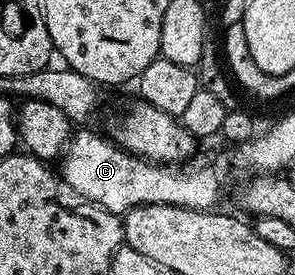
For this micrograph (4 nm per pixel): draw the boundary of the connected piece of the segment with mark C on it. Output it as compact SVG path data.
M77 130L68 144L62 162L58 167L59 174L64 176L66 185L82 197L100 203L102 209L123 217L130 209L142 205L174 205L175 207L189 207L192 211L206 211L217 206L220 194L228 183L228 163L224 159L207 159L203 153L187 160L183 165L169 165L166 163L152 163L148 159L140 159L129 151L123 151L112 142L111 138L99 135L96 131Z

